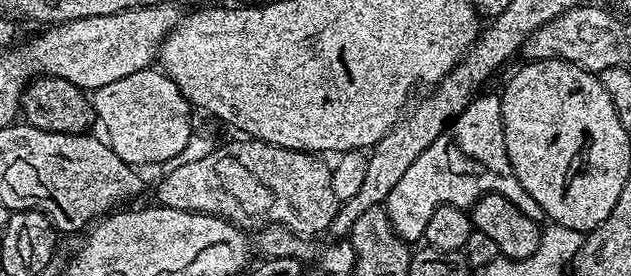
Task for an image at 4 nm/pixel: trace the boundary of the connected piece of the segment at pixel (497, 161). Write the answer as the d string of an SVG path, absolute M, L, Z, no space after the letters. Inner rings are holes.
M497 93L494 95L478 94L474 97L465 106L463 113L456 116L453 122L445 128L443 134L427 149L423 149L423 153L419 153L415 165L411 165L411 169L407 169L407 173L403 173L403 178L396 183L395 189L391 189L383 206L385 212L389 214L389 220L397 236L413 245L416 244L416 239L424 240L427 221L431 221L431 213L435 213L435 209L440 207L469 209L483 195L502 195L523 213L527 213L527 217L538 221L545 219L543 209L539 209L539 201L535 201L535 197L531 197L527 193L527 189L523 189L523 185L519 185L519 177L515 177L513 166L507 157L501 96Z

